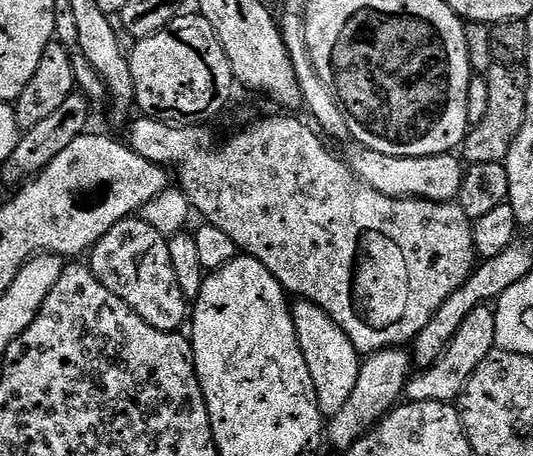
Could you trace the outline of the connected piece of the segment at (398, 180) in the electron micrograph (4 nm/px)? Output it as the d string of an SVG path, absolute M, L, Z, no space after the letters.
M352 146L346 155L346 163L354 175L366 186L399 200L443 200L452 202L460 195L460 187L466 171L461 157L447 156L391 156L378 154L369 148Z

